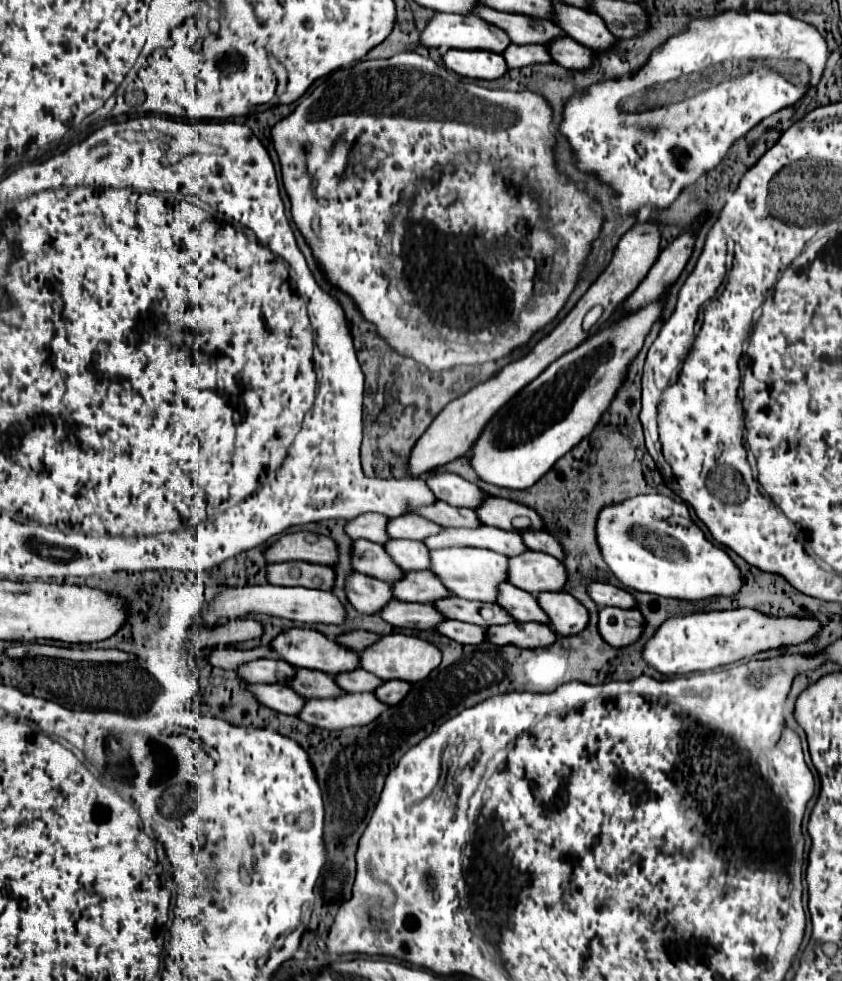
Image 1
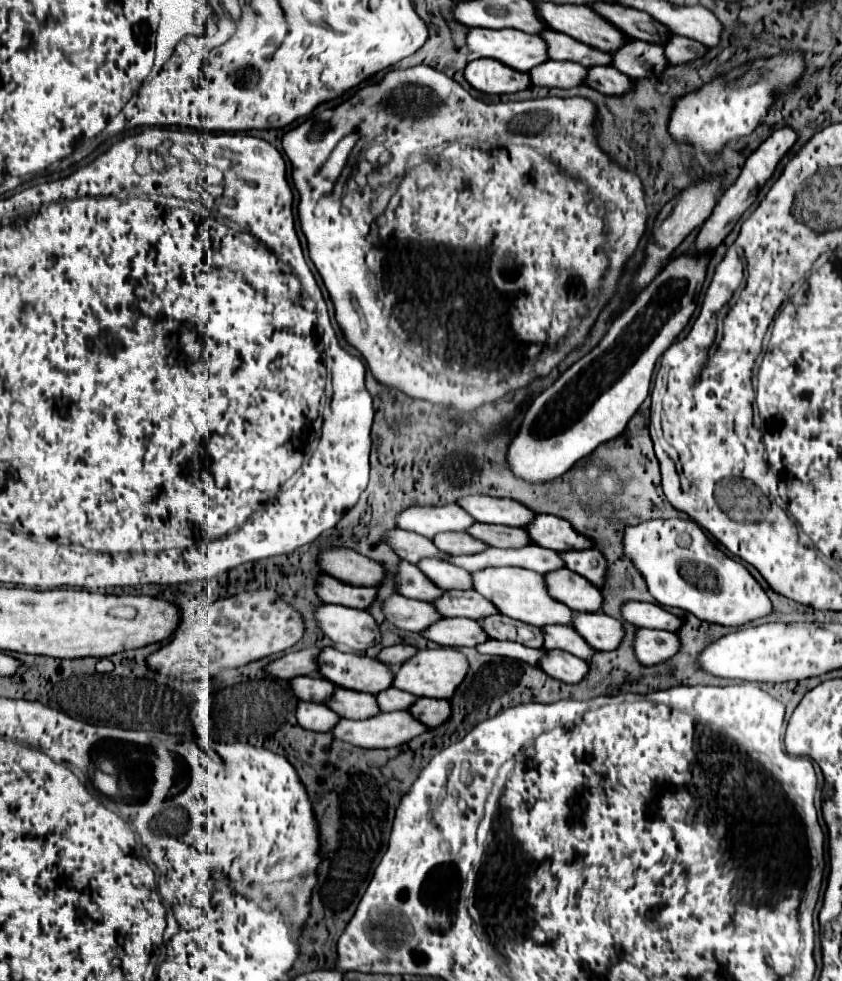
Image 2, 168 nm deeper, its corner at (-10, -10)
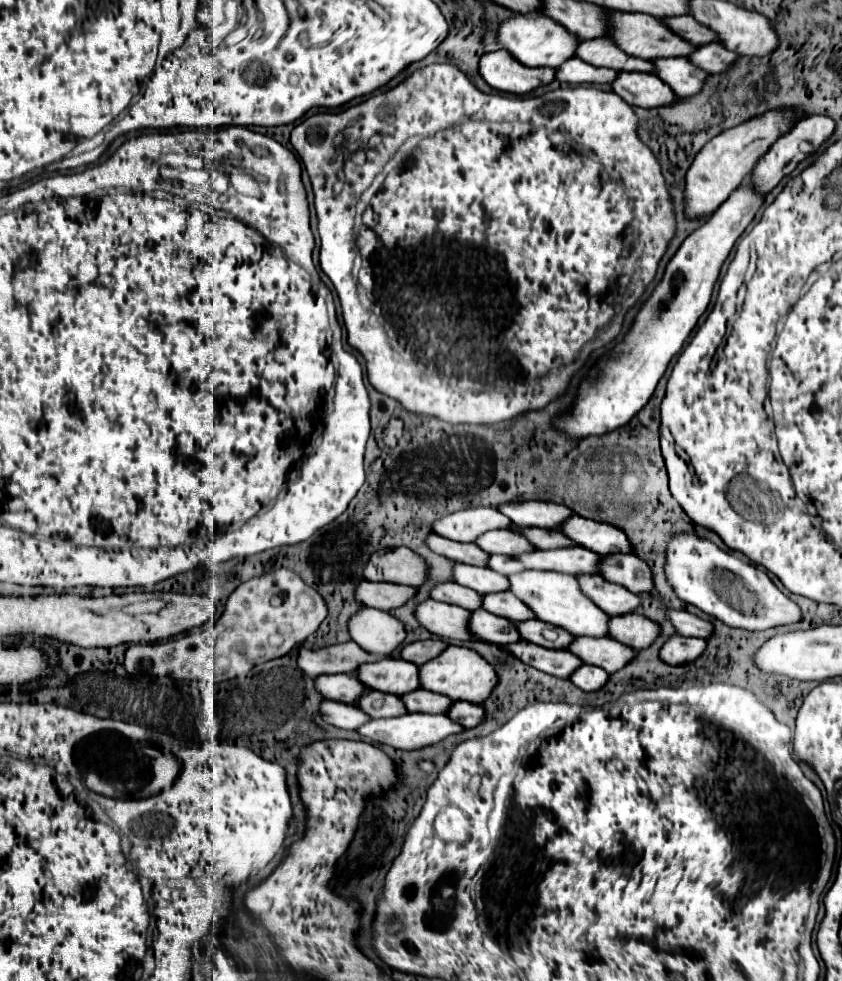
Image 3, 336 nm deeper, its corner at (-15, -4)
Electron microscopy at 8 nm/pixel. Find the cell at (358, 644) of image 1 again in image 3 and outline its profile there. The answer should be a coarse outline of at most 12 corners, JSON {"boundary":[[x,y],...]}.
{"boundary":[[440,639],[414,641],[402,647],[400,657],[424,665],[444,651]]}

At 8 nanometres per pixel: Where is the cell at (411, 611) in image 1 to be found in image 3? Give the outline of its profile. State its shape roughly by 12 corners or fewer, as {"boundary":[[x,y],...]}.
{"boundary":[[484,609],[470,613],[468,631],[486,643],[520,639],[514,623]]}

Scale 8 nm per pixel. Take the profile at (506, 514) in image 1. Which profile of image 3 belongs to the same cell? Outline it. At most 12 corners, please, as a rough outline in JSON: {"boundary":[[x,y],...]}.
{"boundary":[[570,515],[558,527],[598,555],[630,553],[624,531]]}

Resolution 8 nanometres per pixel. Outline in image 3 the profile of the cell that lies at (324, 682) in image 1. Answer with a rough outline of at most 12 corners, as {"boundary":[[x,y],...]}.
{"boundary":[[366,689],[354,705],[368,717],[406,713],[396,695]]}

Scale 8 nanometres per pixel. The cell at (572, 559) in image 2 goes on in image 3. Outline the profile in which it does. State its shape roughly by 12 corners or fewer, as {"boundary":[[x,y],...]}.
{"boundary":[[610,553],[598,573],[640,595],[652,589],[648,565],[632,553]]}

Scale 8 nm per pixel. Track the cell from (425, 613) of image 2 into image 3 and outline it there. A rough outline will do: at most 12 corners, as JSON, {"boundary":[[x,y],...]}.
{"boundary":[[426,599],[414,607],[422,627],[438,637],[474,639],[464,607]]}

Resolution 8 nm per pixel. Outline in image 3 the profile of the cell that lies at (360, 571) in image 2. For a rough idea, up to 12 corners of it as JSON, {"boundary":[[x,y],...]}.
{"boundary":[[408,547],[372,553],[364,579],[418,587],[426,563]]}

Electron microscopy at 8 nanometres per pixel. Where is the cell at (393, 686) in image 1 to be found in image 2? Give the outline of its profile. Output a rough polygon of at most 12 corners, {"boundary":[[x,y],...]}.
{"boundary":[[421,697],[409,713],[427,727],[439,727],[451,717],[445,699]]}

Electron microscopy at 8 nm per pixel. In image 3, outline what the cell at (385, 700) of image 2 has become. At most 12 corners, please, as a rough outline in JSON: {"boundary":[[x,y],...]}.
{"boundary":[[410,691],[400,699],[410,713],[446,713],[446,695]]}

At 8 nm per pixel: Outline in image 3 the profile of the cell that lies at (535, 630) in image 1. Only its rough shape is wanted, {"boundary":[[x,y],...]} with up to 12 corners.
{"boundary":[[584,663],[570,675],[582,691],[598,691],[608,681],[600,667]]}

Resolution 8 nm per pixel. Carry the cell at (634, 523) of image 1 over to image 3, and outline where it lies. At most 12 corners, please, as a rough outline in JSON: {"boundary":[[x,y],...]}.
{"boundary":[[694,533],[668,539],[684,603],[728,627],[800,619],[766,571]]}

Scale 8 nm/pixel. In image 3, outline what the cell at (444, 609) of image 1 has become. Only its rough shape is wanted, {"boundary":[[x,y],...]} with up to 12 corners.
{"boundary":[[528,619],[514,623],[524,641],[566,649],[572,635],[556,625]]}

